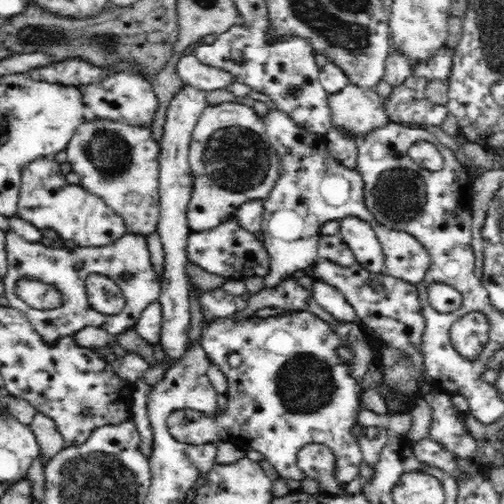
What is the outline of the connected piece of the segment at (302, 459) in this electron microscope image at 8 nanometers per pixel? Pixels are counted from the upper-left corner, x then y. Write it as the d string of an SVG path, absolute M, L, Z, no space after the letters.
M322 444L304 446L297 454L297 465L305 477L320 484L320 490L330 496L342 495L345 483L336 478L337 460L331 448Z

